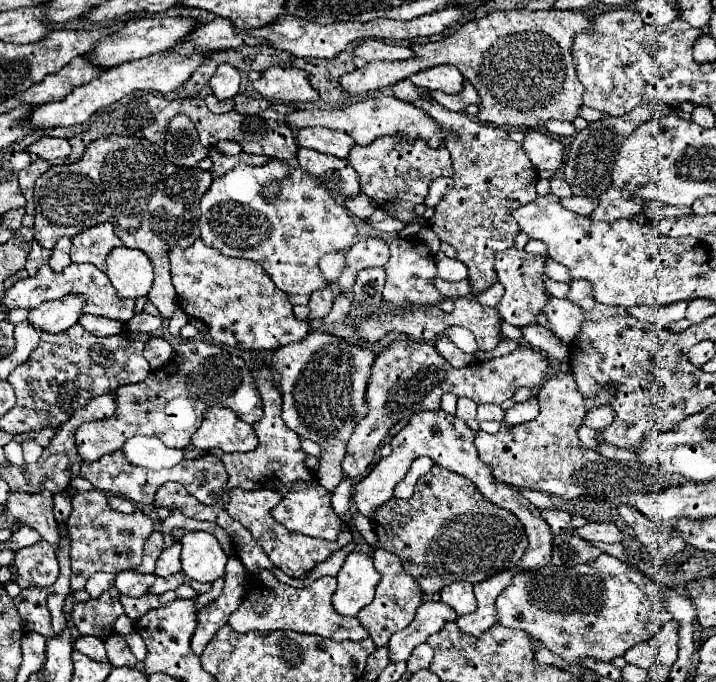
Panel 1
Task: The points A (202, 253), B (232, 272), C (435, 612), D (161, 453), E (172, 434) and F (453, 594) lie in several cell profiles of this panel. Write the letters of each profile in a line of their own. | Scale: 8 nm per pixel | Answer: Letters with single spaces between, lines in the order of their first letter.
A B
C
D
E
F

